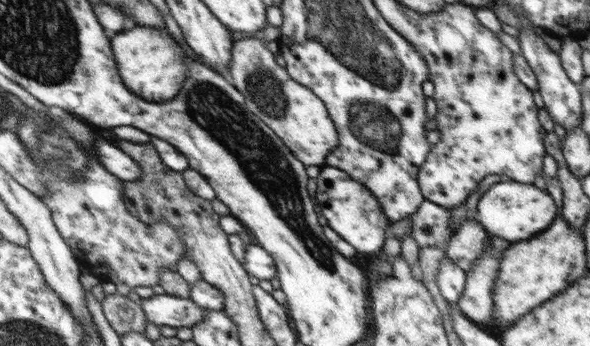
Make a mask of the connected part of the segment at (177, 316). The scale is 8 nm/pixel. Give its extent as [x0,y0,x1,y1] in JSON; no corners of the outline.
[142,294,204,327]

